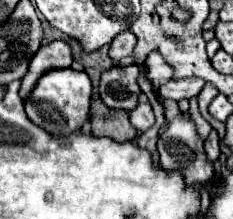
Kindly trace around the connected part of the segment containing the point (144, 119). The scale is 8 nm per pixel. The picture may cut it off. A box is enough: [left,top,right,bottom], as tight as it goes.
[130,93,156,133]

